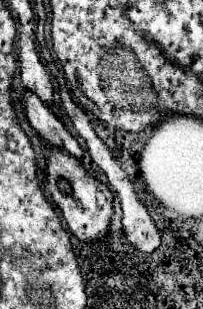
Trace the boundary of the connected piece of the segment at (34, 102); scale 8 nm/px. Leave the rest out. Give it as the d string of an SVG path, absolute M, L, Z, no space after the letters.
M24 92L22 106L30 126L52 146L64 146L72 156L82 158L82 148L76 138L64 128L64 124L52 114L52 110L34 94Z

